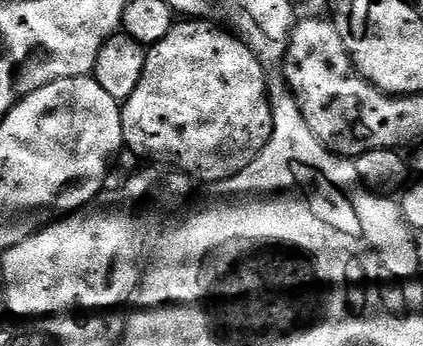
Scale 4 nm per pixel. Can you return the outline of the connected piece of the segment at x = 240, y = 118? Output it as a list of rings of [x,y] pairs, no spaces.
[[[206,18],[183,19],[160,42],[149,45],[140,83],[122,104],[122,143],[146,162],[173,166],[187,174],[198,172],[202,180],[221,182],[240,174],[264,150],[274,123],[266,72],[257,54],[233,31],[225,32],[210,23],[214,22]]]

